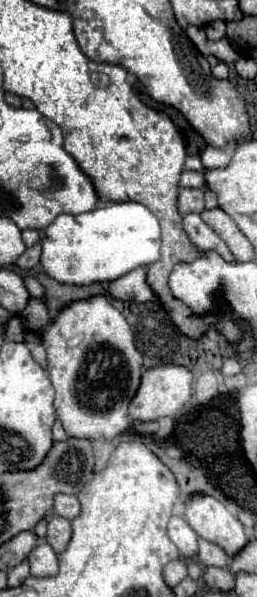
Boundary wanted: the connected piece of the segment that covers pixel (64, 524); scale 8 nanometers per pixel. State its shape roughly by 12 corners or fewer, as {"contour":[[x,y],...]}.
{"contour":[[62,516],[48,522],[46,542],[56,554],[64,552],[72,538],[72,524]]}

